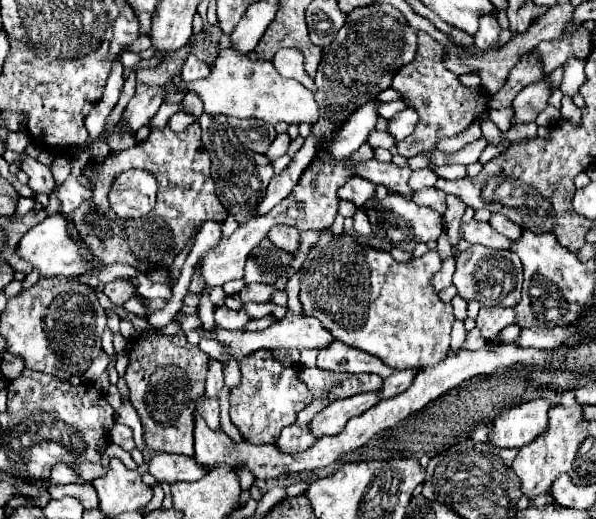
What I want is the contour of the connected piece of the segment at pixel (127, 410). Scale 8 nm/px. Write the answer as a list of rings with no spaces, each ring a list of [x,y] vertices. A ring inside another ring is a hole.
[[[123,401],[121,407],[117,409],[117,421],[119,421],[119,423],[125,423],[127,427],[131,427],[131,431],[133,431],[133,439],[135,439],[135,445],[137,445],[139,451],[147,449],[147,445],[143,443],[143,429],[141,429],[139,415],[137,415],[135,407],[133,407],[129,401]]]

